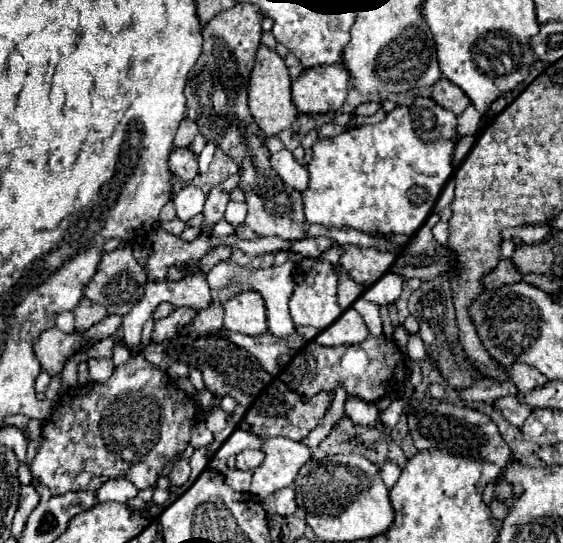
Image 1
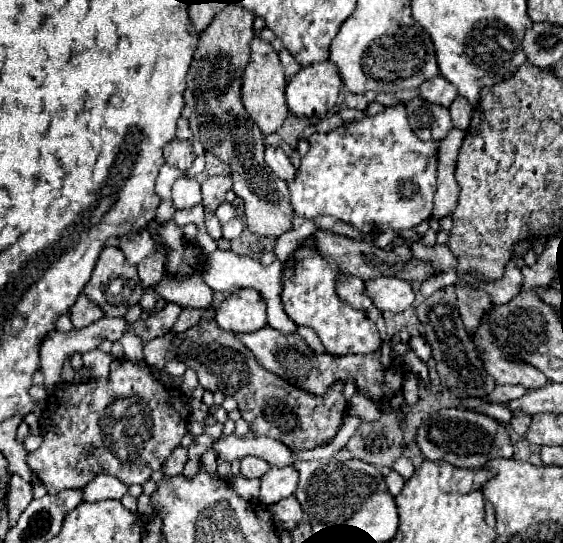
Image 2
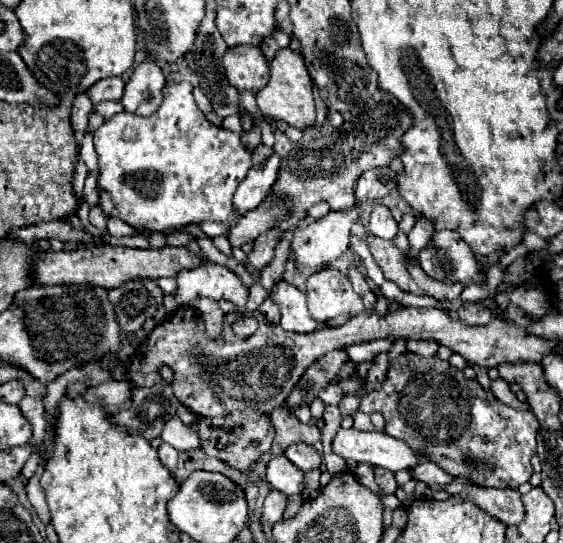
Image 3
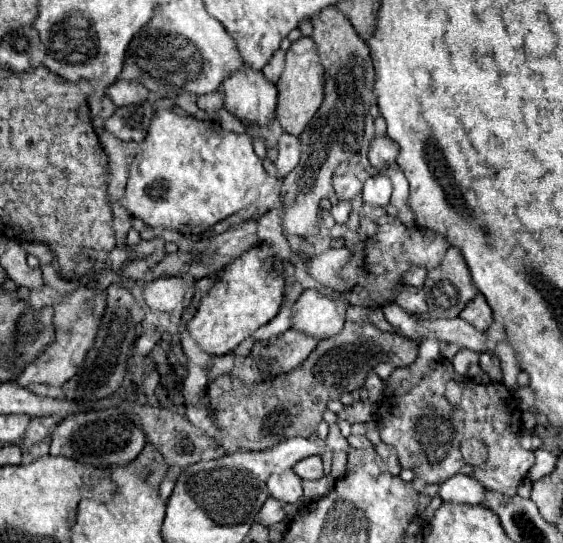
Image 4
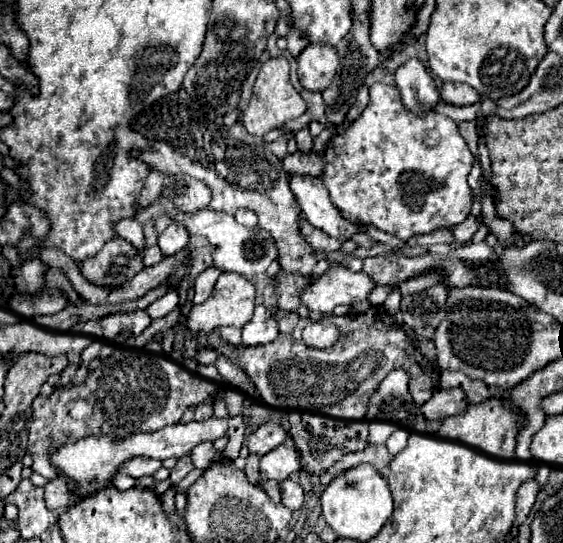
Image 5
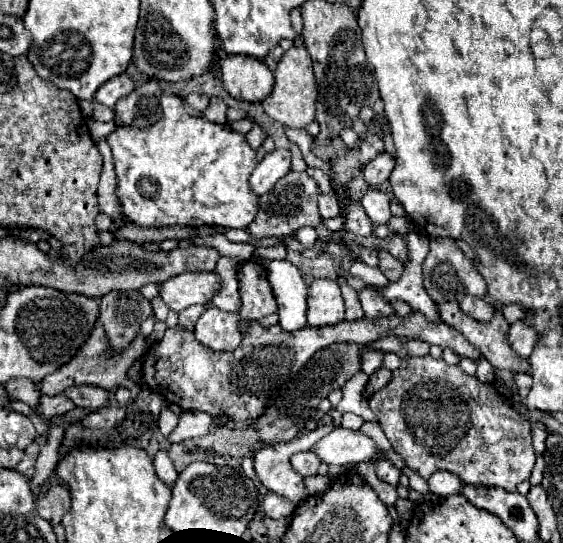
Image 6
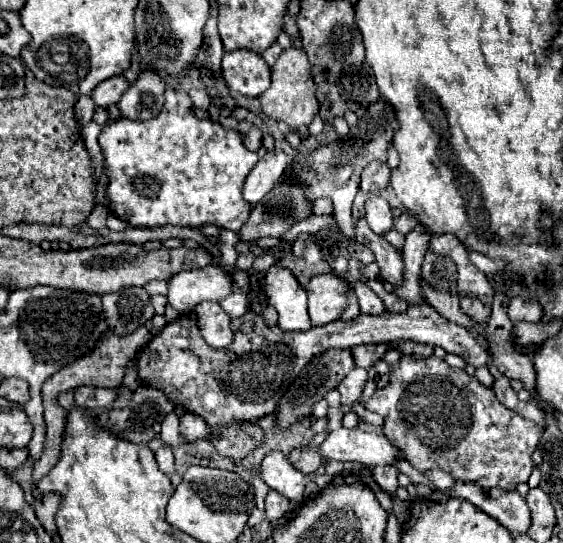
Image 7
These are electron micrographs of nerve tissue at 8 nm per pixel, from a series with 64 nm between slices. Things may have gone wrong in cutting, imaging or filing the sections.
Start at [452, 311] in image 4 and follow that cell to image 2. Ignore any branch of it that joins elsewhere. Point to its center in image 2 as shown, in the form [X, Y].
[114, 286]

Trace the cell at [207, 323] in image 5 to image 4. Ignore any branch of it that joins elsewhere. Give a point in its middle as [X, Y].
[314, 315]

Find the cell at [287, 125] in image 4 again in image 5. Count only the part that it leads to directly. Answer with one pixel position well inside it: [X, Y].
[274, 101]

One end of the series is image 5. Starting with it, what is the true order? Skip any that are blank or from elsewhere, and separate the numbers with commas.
5, 3, 7, 6, 1, 2, 4

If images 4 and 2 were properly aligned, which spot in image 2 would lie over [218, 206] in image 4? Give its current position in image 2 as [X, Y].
[344, 206]

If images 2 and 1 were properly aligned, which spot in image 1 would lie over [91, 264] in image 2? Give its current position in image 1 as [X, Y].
[95, 268]

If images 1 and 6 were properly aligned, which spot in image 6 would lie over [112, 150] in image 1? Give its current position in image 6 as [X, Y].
[453, 147]

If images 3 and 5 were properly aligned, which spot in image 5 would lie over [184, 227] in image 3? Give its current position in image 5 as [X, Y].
[376, 234]

